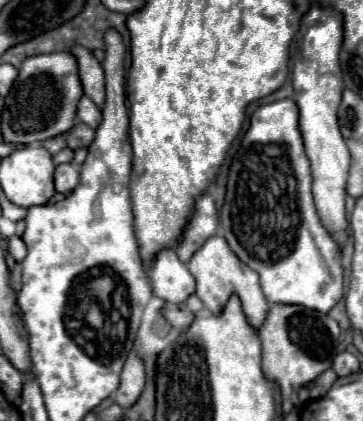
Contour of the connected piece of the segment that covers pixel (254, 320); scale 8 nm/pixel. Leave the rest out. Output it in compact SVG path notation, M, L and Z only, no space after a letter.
M213 236L209 238L203 248L199 248L193 258L189 260L189 270L197 280L197 298L203 302L203 306L219 316L229 300L231 294L237 294L243 306L243 312L249 320L249 324L259 330L259 326L263 326L263 318L267 318L267 310L269 310L269 302L261 292L261 284L259 284L259 274L255 274L255 270L251 270L247 264L243 264L227 246L227 240L221 236Z

